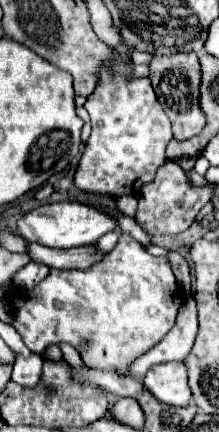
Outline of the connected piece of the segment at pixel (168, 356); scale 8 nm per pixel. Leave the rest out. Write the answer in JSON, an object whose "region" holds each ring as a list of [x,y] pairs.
{"region":[[[188,298],[178,312],[174,328],[136,364],[132,364],[132,376],[134,378],[144,378],[146,370],[154,364],[162,362],[184,362],[188,352],[192,350],[194,338],[198,332],[198,320],[196,320],[196,302],[194,298]]]}

